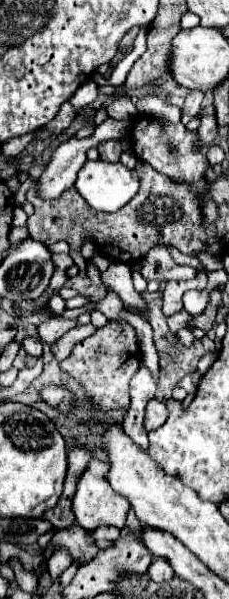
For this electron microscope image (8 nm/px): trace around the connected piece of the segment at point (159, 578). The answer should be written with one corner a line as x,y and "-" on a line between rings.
157,557
157,559
151,563
151,567
147,569
147,575
149,575
155,583
167,583
167,581
171,581
171,577
173,577
173,569
171,569
171,565
167,565
167,561
163,561
161,557

